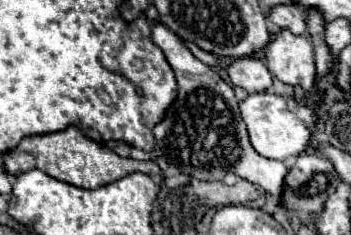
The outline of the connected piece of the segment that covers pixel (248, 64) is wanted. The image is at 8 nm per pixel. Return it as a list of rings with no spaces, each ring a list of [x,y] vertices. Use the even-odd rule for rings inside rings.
[[[252,57],[236,59],[228,67],[228,75],[236,87],[246,89],[248,93],[260,93],[272,85],[272,73],[268,67],[260,59]]]

